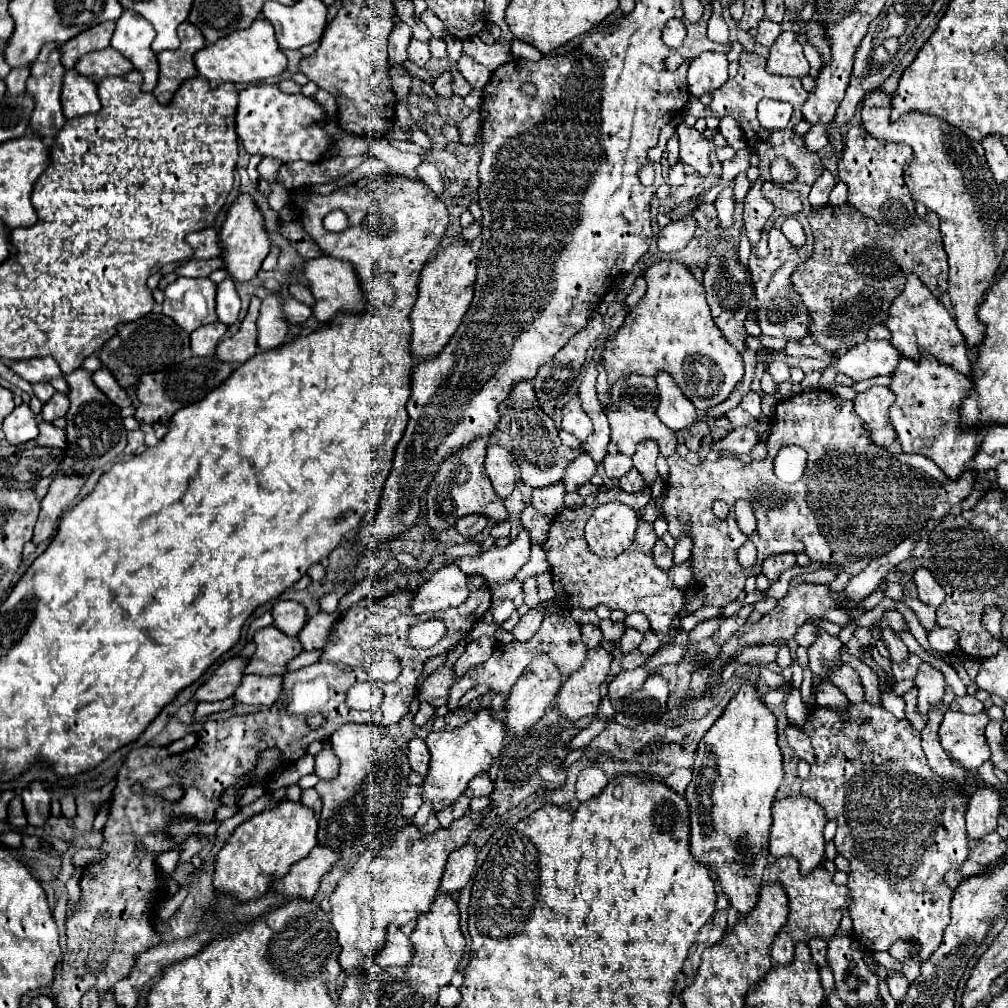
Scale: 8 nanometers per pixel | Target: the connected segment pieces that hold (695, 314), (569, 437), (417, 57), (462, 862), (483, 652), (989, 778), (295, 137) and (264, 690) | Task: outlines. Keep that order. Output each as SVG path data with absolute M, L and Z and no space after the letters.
M658 262L652 264L644 278L648 282L646 294L640 298L640 302L630 310L626 316L626 324L620 328L616 338L608 344L604 352L604 368L608 374L608 384L628 378L630 374L638 376L656 376L658 372L668 372L676 386L682 390L682 394L694 404L694 408L704 414L708 408L724 402L734 386L744 376L744 362L740 354L734 350L730 342L726 342L724 334L716 330L716 324L712 322L712 314L708 310L704 286L692 276L692 272L678 262Z
M561 429L559 431L559 437L565 446L576 449L581 453L585 452L583 448L583 443L578 440L574 435L567 433L566 431Z
M412 40L408 46L408 54L410 54L410 62L414 62L416 66L424 66L430 60L430 50L428 50L428 42L420 42L420 40Z
M466 844L460 850L454 850L450 854L450 858L448 858L440 890L444 894L448 894L448 896L460 892L468 884L468 880L472 876L474 864L476 864L476 854L474 854L472 844Z
M482 636L478 640L472 640L466 650L462 652L460 660L456 662L456 676L460 678L470 666L476 666L476 664L482 664L486 662L490 656L492 656L492 650L496 648L496 638L494 636Z
M991 760L986 761L982 766L980 766L977 769L979 776L989 784L992 784L993 786L998 786L998 788L1002 789L1002 784L999 781L999 779L994 776L993 771L993 764Z
M254 84L240 92L236 112L236 132L248 154L272 156L282 162L308 160L318 162L332 156L328 132L324 130L326 114L306 96L286 96L276 84Z
M248 674L238 686L234 698L242 704L252 706L272 706L280 698L282 676L254 676Z

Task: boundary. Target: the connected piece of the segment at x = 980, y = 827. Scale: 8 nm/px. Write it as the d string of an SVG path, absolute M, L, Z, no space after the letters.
M990 788L974 792L966 812L966 830L968 838L982 840L988 832L994 832L1000 816L998 794Z

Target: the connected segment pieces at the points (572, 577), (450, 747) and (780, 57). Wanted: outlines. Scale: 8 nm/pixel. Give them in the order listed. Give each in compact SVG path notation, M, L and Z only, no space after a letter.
M618 487L597 495L596 506L620 501L638 511L638 516L640 516L634 544L626 552L622 552L618 558L598 558L596 554L592 554L584 540L584 534L582 532L574 534L570 510L568 512L562 510L554 518L550 532L548 532L548 540L544 542L544 550L546 550L546 558L552 566L550 572L552 572L552 580L554 580L556 602L562 602L562 608L568 608L568 604L570 604L570 610L574 610L574 608L590 610L598 604L604 604L610 610L622 610L624 614L642 612L648 618L654 632L658 632L658 634L670 632L672 618L678 616L686 608L686 594L684 594L684 590L676 588L670 582L668 574L654 564L652 546L656 544L658 536L654 532L654 526L642 520L643 511L651 500L650 494L649 487L637 493L627 493Z
M484 708L474 716L466 726L456 730L440 730L430 732L426 736L426 746L430 750L430 770L422 786L422 796L426 800L432 800L434 810L442 810L452 806L452 802L458 800L460 794L464 794L468 782L482 772L488 772L494 760L500 756L504 738L506 738L506 726L502 720L498 720L492 714L492 708Z
M782 32L776 38L776 42L770 46L766 70L770 74L794 76L794 78L804 78L808 74L810 66L808 66L808 60L804 58L796 32Z

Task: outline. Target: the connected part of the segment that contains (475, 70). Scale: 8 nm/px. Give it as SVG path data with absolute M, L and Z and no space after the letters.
M464 54L458 58L454 68L474 86L474 90L482 90L490 80L490 70L486 66L478 64L476 60L472 60L470 56L464 56Z

